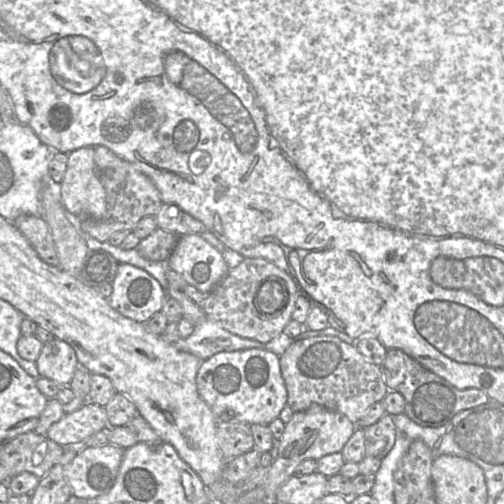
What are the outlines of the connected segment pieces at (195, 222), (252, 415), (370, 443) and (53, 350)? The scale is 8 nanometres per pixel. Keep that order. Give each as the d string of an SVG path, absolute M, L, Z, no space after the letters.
M162 203L160 209L154 215L154 219L157 228L177 236L201 234L207 231L205 225L201 221L172 203Z
M262 348L219 352L202 361L196 385L200 397L218 422L269 425L287 405L287 390L280 357Z
M385 413L375 424L364 428L366 456L384 458L392 449L396 428L392 416Z
M55 338L43 344L36 365L41 377L63 387L70 384L79 362L74 349L68 343Z

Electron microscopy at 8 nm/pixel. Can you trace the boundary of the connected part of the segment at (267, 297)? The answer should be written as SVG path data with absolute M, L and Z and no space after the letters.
M244 258L207 294L201 308L209 318L232 334L267 343L282 333L292 319L300 290L296 282L272 262Z

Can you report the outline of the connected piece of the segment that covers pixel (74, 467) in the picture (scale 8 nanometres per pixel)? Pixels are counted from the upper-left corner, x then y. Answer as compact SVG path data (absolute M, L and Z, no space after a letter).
M112 444L81 447L65 467L65 475L74 497L91 500L113 487L125 449Z

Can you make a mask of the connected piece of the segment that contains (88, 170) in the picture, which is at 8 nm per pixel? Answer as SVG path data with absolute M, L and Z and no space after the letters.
M82 147L68 153L67 168L58 186L60 201L67 212L81 219L103 218L106 192L94 161L94 147Z

